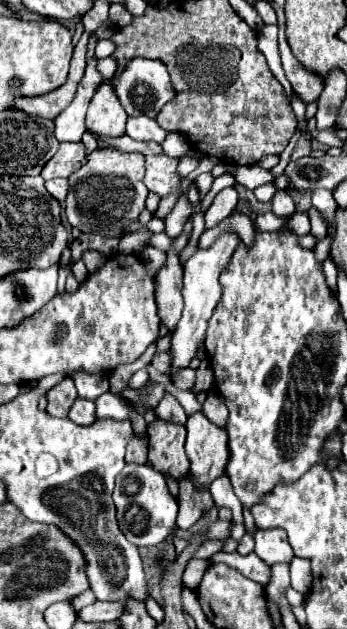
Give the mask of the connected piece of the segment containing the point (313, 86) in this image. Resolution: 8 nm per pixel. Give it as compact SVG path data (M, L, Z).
M284 45L280 47L280 55L282 55L282 65L284 65L284 71L286 71L286 77L292 83L294 93L300 97L300 101L304 105L318 101L318 97L324 89L322 79L312 75L310 71L304 71L304 67L290 55L290 49L286 49Z

